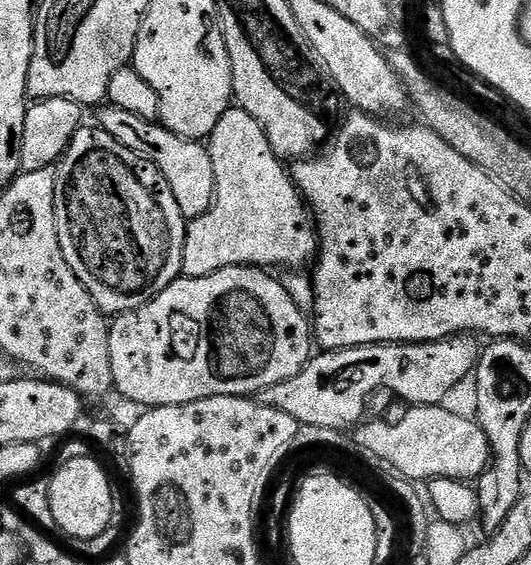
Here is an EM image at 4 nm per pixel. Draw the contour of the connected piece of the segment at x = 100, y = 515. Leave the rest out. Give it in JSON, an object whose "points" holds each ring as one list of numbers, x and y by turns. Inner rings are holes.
{"points":[[72,458,56,475,51,475,50,512,56,521,56,530,68,538,96,538,108,530,116,498,112,495,112,482,108,474,92,458]]}

